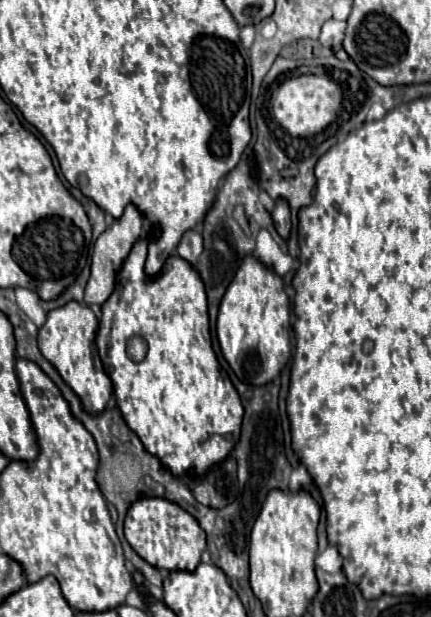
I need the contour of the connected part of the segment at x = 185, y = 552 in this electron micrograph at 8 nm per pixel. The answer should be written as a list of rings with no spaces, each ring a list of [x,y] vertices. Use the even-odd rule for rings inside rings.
[[[138,498],[124,518],[124,534],[130,546],[152,566],[164,570],[194,570],[206,550],[206,534],[184,508],[164,498]]]

